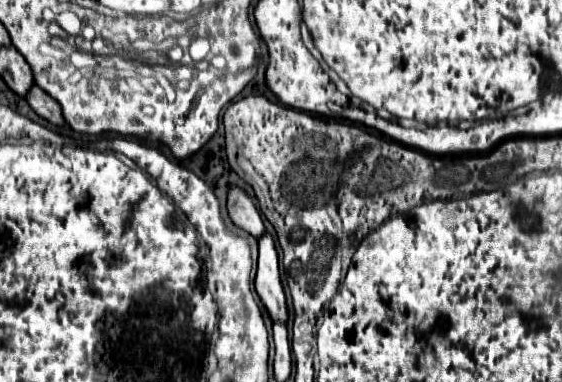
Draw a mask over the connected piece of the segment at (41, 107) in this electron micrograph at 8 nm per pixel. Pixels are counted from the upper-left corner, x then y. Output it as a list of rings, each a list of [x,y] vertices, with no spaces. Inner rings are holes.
[[[34,87],[30,93],[28,93],[28,97],[26,97],[26,101],[30,103],[30,107],[34,109],[34,113],[38,113],[42,119],[46,119],[48,123],[52,123],[52,125],[56,125],[56,127],[66,127],[68,123],[64,121],[64,115],[62,115],[62,111],[60,111],[60,105],[50,97],[50,95],[46,95],[40,87]]]

